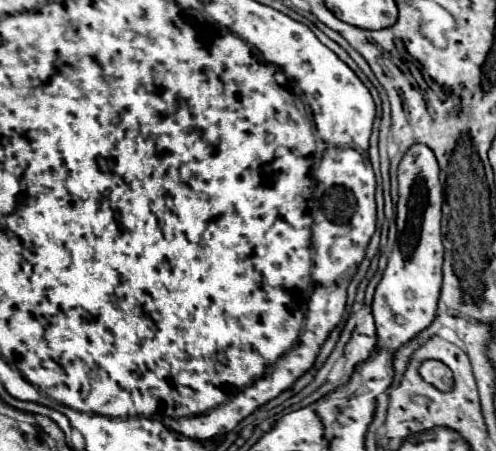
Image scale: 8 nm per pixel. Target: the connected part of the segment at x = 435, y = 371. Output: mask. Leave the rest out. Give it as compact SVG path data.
M427 360L421 364L419 374L425 382L433 384L437 390L449 392L453 388L453 372L439 360Z

